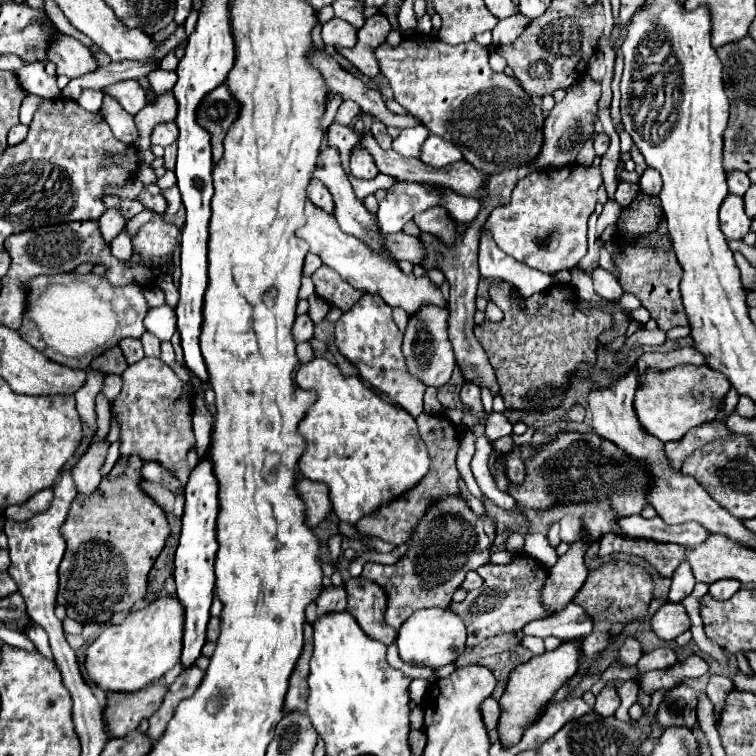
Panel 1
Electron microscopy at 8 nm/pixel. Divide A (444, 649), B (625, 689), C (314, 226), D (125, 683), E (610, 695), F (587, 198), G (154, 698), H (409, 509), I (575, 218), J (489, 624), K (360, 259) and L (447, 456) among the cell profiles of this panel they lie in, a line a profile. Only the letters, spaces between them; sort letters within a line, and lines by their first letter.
A
B
C K
D
E
F I
G
H L
J

